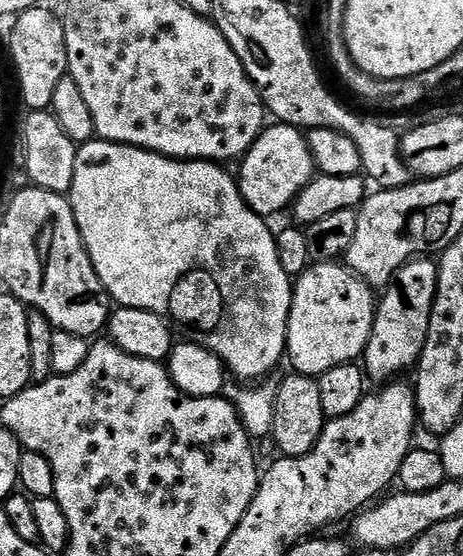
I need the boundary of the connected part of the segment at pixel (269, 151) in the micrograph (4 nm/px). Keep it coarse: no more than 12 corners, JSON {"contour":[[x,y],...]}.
{"contour":[[270,123],[240,157],[252,212],[286,211],[315,175],[306,133]]}

